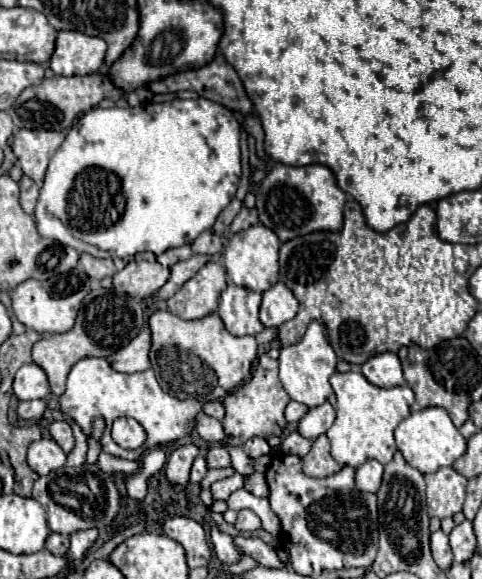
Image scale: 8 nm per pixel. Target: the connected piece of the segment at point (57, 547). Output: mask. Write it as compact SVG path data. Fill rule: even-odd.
M50 534L46 538L46 548L54 554L54 556L64 556L66 550L68 550L68 544L64 542L64 536L62 534Z

